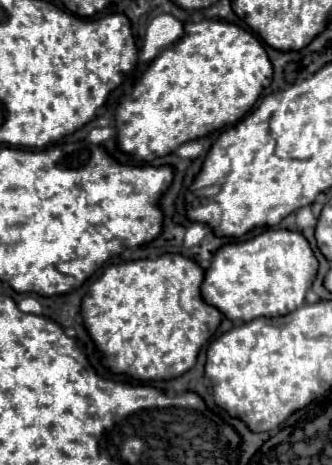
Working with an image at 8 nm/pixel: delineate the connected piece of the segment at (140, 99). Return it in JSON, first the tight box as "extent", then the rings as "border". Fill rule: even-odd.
{"extent":[115,18,273,162],"border":[[[217,18],[187,22],[183,38],[163,50],[133,92],[121,98],[115,112],[119,148],[145,162],[167,156],[187,140],[235,124],[257,102],[271,78],[273,66],[267,52],[247,30]]]}

